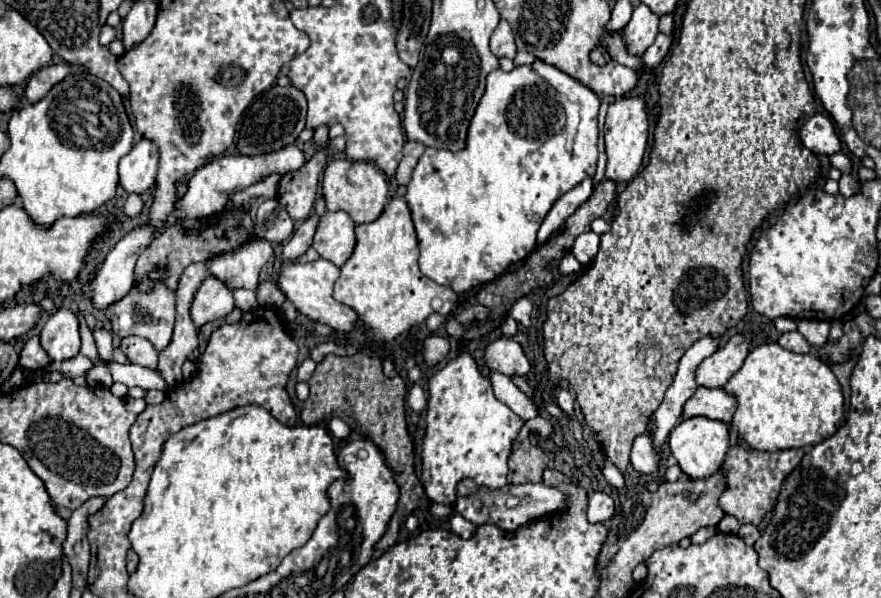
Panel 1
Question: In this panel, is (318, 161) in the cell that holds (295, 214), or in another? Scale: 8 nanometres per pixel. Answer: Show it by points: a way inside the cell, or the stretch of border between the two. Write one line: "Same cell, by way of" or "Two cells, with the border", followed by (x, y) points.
Same cell, by way of (304, 187)

